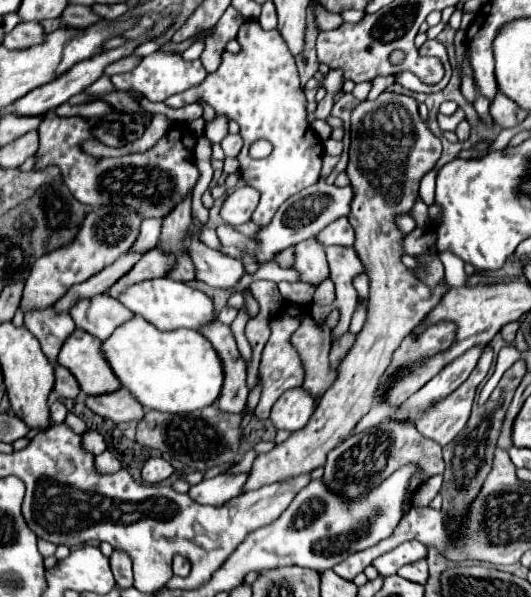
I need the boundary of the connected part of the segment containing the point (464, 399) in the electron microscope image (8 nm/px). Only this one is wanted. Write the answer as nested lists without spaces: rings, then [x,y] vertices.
[[[485,347],[469,379],[447,399],[439,401],[435,407],[417,417],[415,427],[419,429],[419,433],[437,441],[439,445],[451,443],[459,435],[459,431],[463,431],[463,427],[467,425],[467,419],[471,417],[475,389],[487,377],[491,363],[493,363],[493,349]]]

